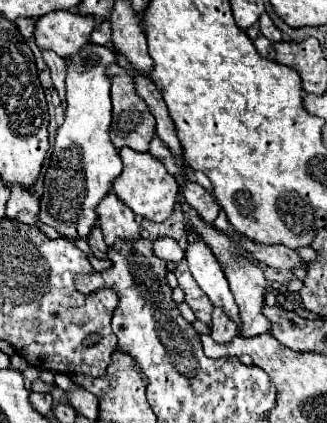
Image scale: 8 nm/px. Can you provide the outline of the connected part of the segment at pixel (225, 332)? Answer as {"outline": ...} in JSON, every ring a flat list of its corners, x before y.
{"outline":[[214,306,214,310,212,310,212,334,210,336,216,342,224,344,224,342,230,342,236,334,238,334,236,322,228,314,224,314,222,308]]}

